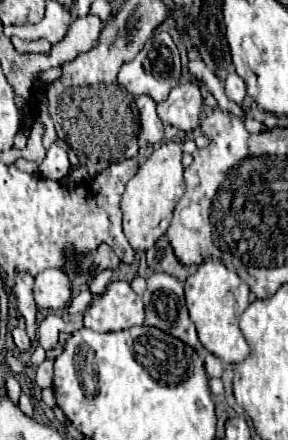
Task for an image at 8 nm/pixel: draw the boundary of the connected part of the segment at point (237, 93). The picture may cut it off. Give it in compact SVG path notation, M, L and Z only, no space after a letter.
M231 71L231 73L227 75L227 79L225 79L225 93L227 93L227 97L229 97L231 101L235 101L235 103L241 103L241 101L245 99L245 95L247 95L245 81L243 81L235 71Z

